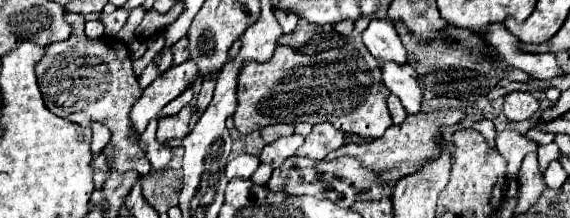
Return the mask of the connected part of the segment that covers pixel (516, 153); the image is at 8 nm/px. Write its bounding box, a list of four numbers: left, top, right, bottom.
[496,129,538,179]

